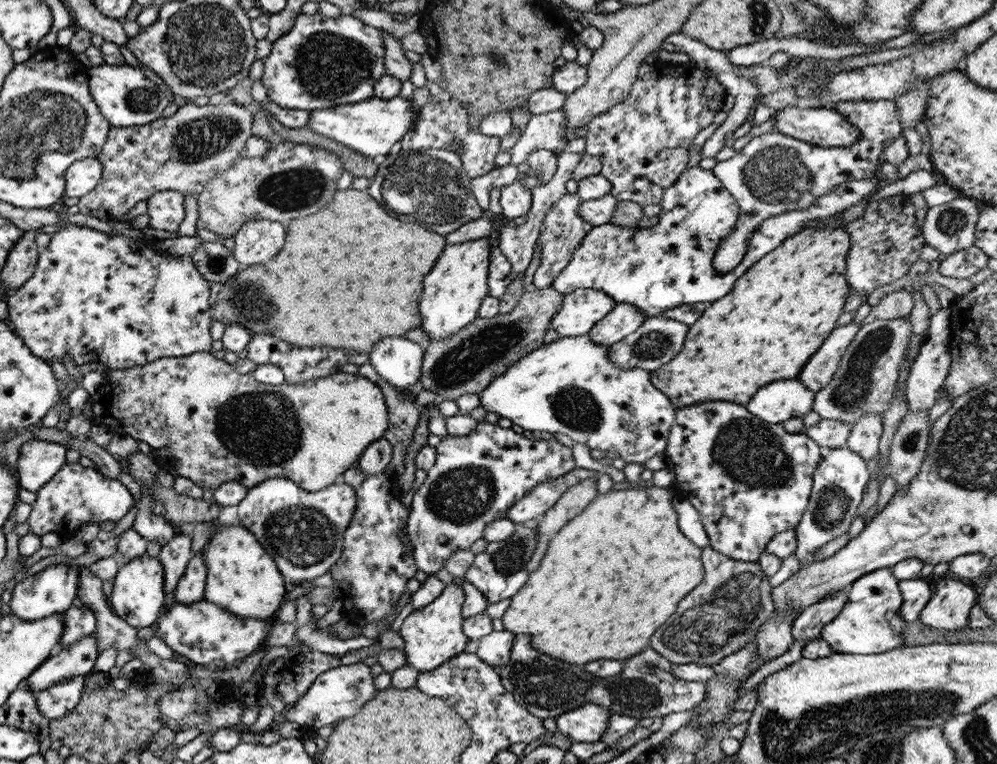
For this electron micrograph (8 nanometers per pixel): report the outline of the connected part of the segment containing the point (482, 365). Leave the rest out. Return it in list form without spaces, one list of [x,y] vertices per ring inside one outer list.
[[[552,285],[541,290],[526,291],[512,312],[497,314],[489,319],[478,317],[458,333],[442,339],[432,339],[430,345],[423,350],[419,383],[426,390],[440,395],[443,400],[455,401],[463,394],[479,394],[515,362],[544,344],[552,316],[560,312],[564,296]]]

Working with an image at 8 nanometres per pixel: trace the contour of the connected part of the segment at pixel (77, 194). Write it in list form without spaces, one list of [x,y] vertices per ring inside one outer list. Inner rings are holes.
[[[89,157],[73,163],[65,175],[65,195],[68,198],[82,198],[101,182],[102,164],[96,157]]]

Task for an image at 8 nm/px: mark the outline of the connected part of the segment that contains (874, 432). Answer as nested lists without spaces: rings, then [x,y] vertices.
[[[868,411],[853,425],[845,446],[860,455],[866,462],[878,453],[878,442],[883,433],[883,415]]]

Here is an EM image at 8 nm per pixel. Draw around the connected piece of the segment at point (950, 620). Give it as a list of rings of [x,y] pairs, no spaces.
[[[955,577],[932,580],[933,593],[919,620],[928,627],[960,632],[969,629],[970,611],[977,605],[978,593]]]

